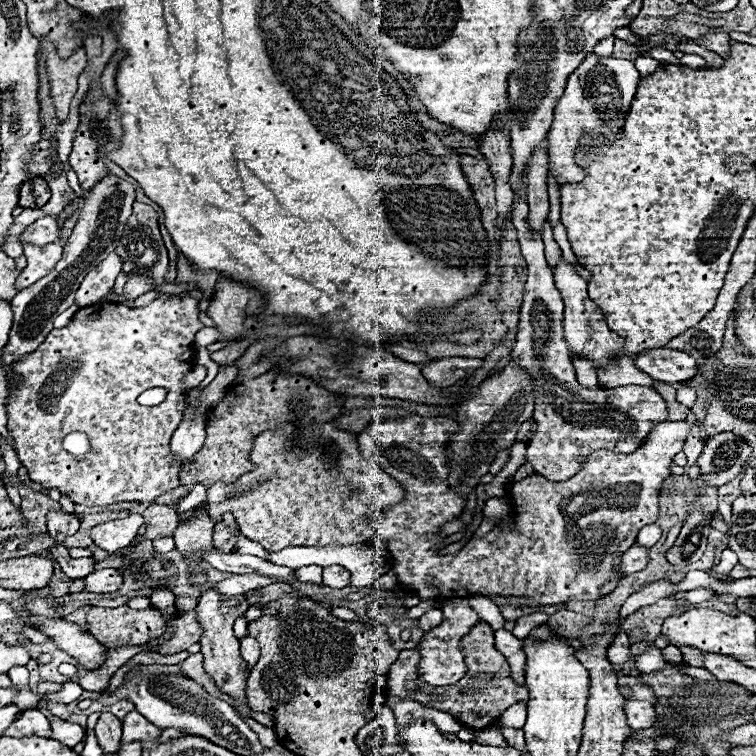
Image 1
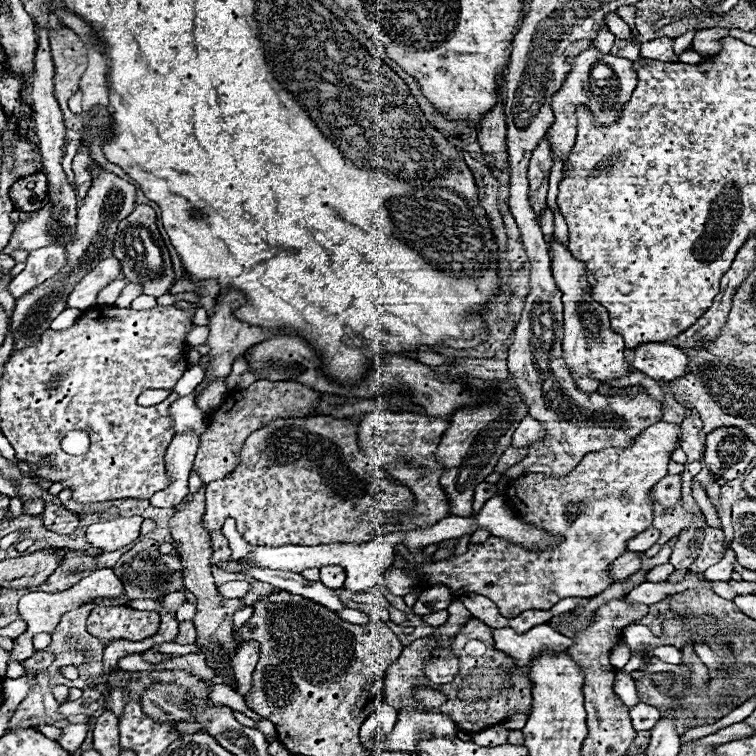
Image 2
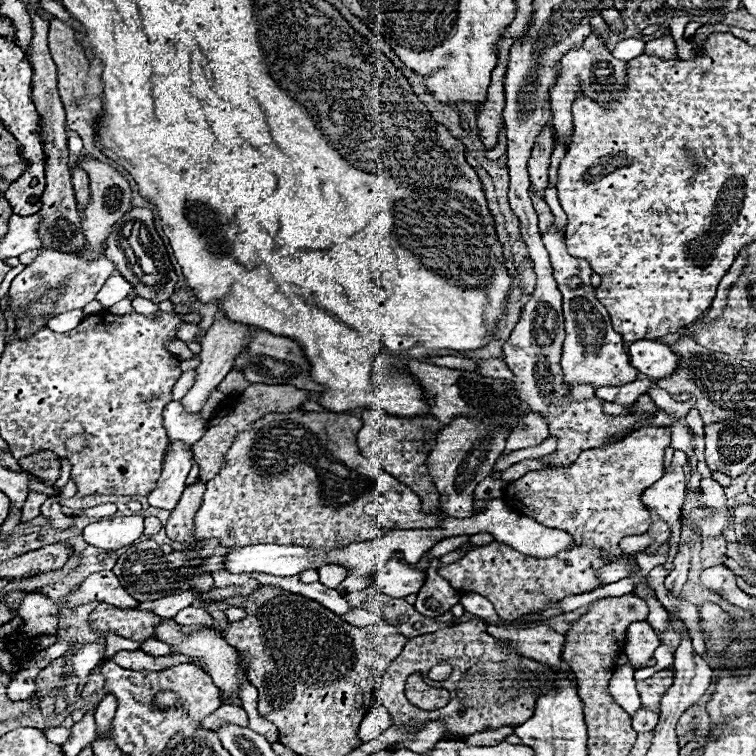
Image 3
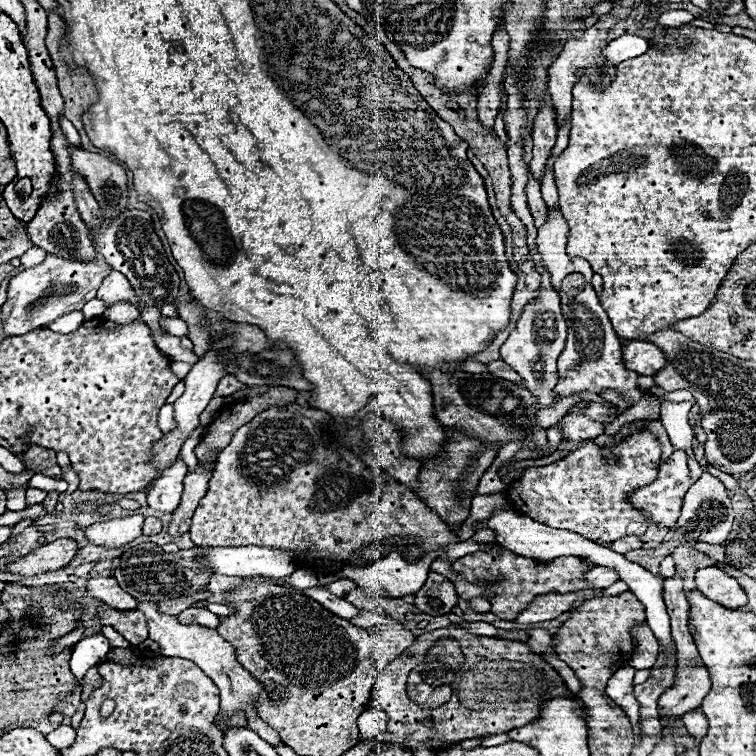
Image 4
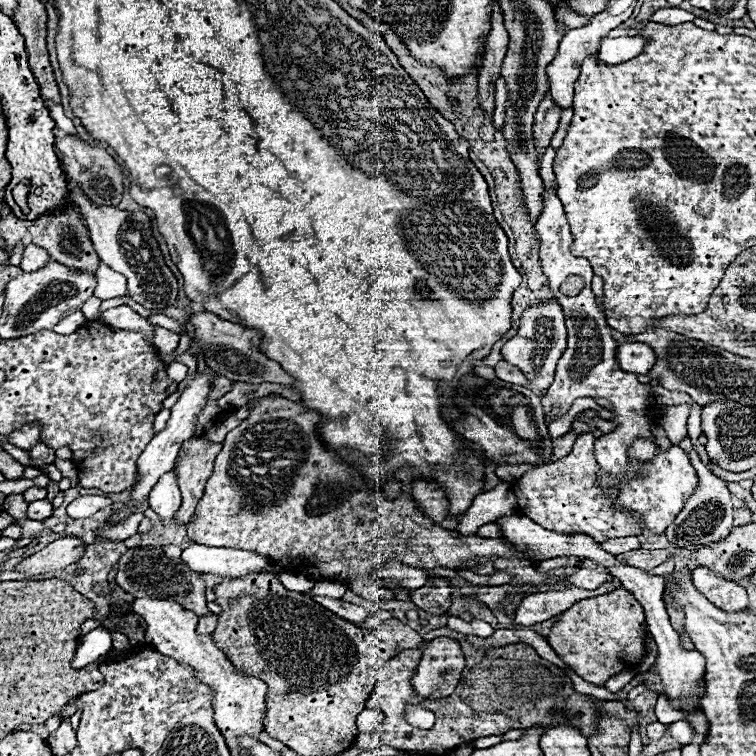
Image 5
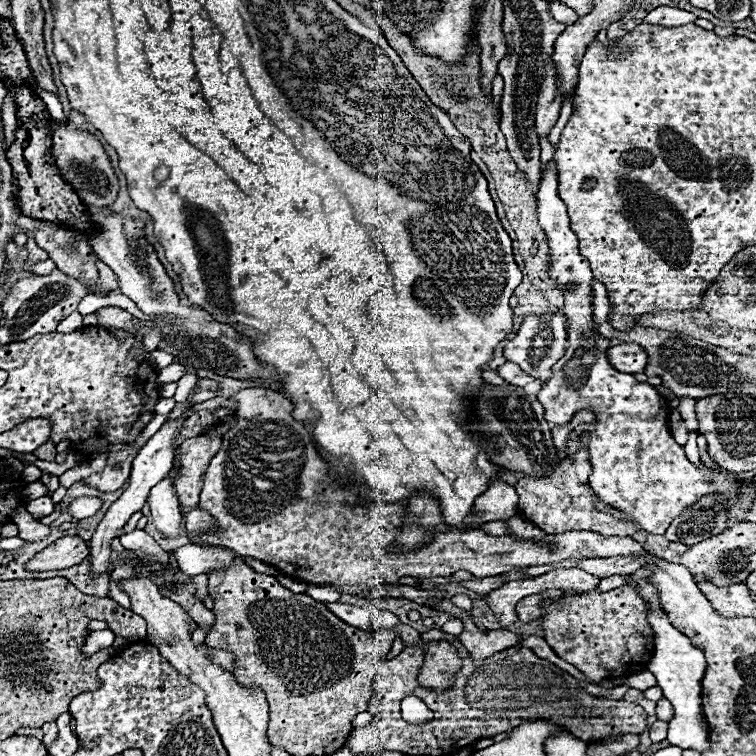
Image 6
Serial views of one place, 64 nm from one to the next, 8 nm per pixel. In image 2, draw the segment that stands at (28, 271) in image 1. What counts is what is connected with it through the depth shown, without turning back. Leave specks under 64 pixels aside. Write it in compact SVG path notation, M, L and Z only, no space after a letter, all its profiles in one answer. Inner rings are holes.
M54 244L52 248L38 248L30 252L24 272L12 278L12 282L8 284L8 290L18 300L20 296L24 296L24 292L30 292L30 288L36 288L36 284L42 284L44 280L50 280L52 276L56 276L56 272L60 272L60 268L64 266L64 262L66 262L64 248L58 248Z

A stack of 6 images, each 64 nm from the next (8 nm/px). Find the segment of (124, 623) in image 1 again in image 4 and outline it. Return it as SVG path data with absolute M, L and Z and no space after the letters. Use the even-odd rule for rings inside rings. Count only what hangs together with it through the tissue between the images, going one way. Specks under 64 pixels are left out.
M104 608L96 614L100 626L112 626L116 632L120 632L132 646L138 646L148 638L148 626L146 618L138 610L114 610Z

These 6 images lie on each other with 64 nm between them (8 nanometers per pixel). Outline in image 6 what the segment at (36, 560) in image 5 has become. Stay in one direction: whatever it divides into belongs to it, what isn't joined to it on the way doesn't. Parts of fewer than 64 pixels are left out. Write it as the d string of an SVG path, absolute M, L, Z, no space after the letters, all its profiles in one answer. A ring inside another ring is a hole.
M78 536L58 538L54 544L40 550L26 568L30 572L48 572L48 570L66 570L70 566L82 564L88 558L88 544Z

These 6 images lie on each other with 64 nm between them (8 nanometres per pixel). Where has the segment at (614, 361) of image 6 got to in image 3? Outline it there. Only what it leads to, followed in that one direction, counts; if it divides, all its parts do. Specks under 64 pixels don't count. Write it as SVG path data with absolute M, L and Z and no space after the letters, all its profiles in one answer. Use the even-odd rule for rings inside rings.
M636 340L628 346L628 354L630 364L652 380L670 376L672 368L678 364L678 356L666 344L656 340Z

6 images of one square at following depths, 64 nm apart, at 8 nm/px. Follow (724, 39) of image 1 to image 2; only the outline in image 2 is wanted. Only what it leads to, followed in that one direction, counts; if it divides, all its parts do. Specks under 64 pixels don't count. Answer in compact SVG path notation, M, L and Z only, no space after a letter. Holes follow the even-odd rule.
M714 27L696 32L692 49L701 55L714 55L722 49L721 39L729 35L729 29Z

